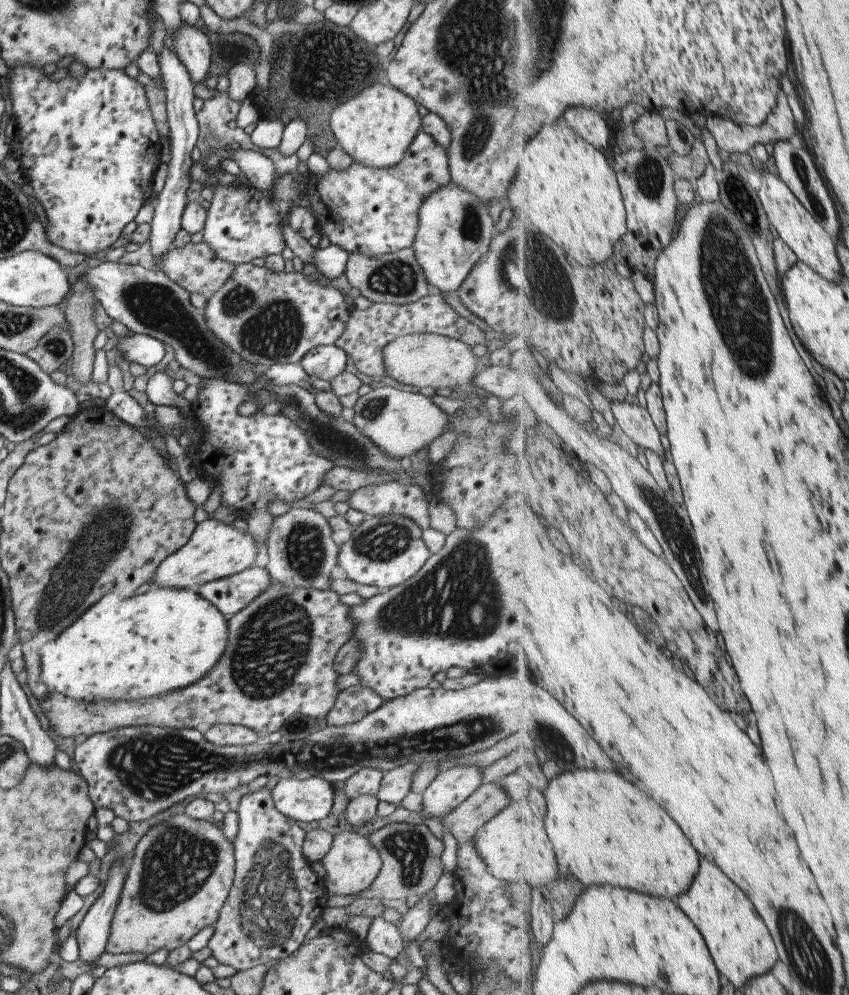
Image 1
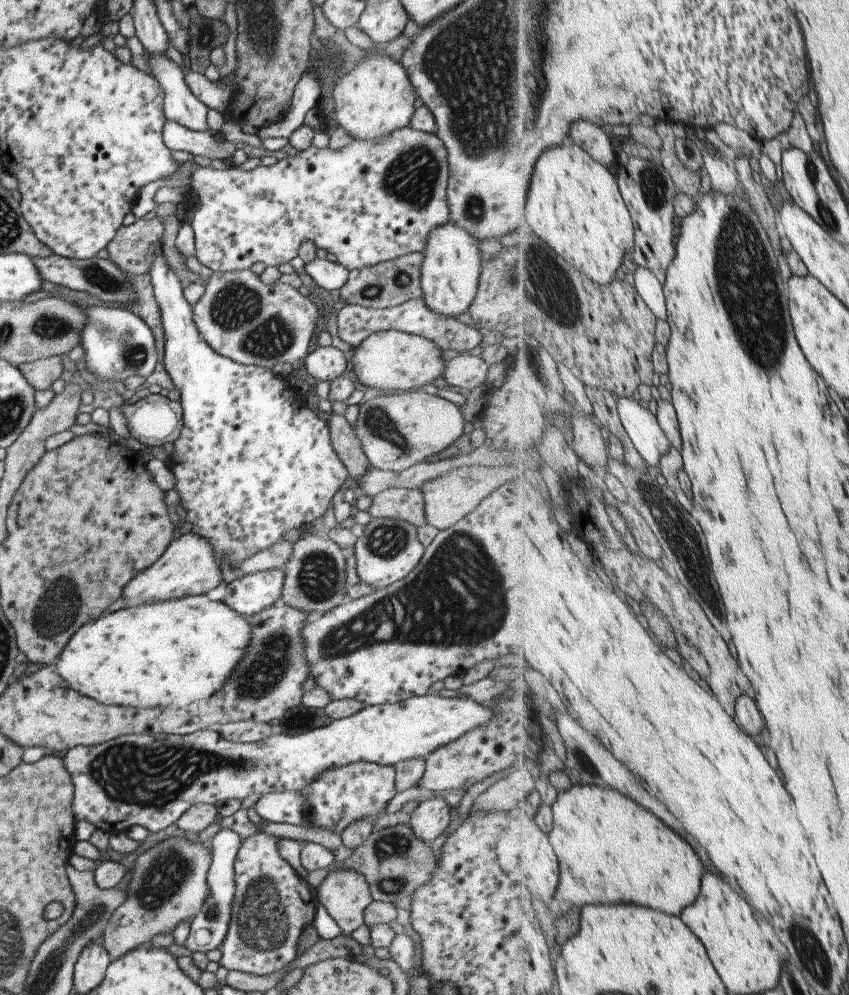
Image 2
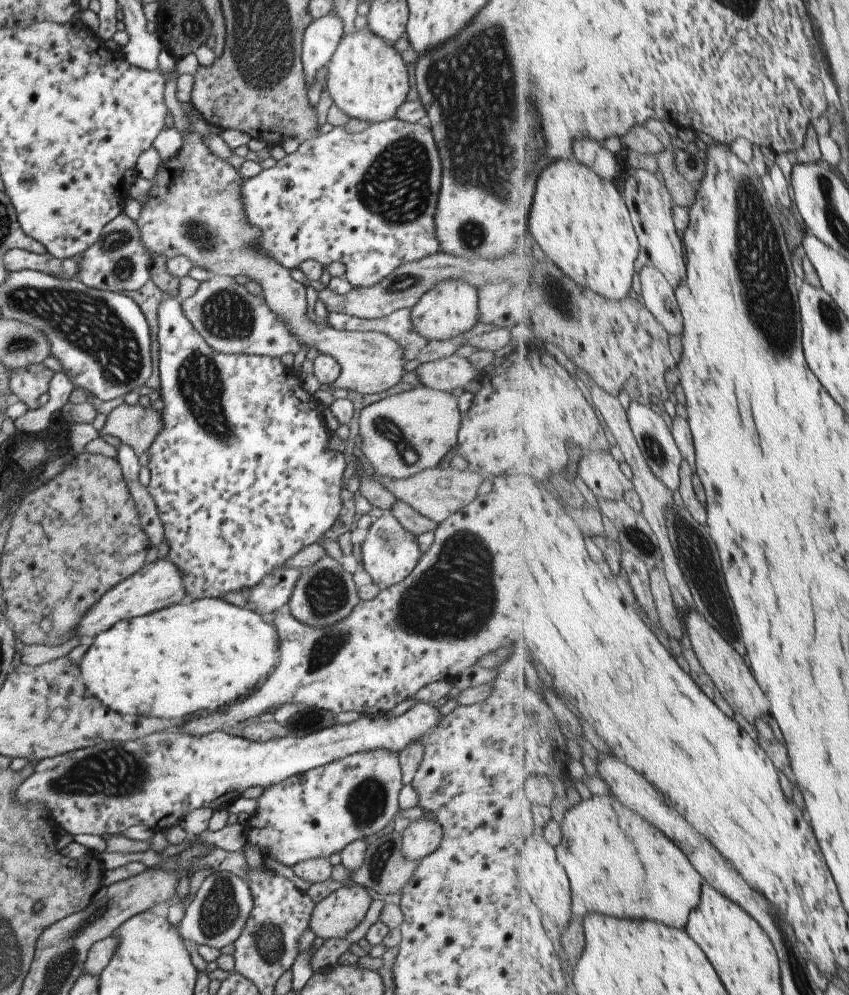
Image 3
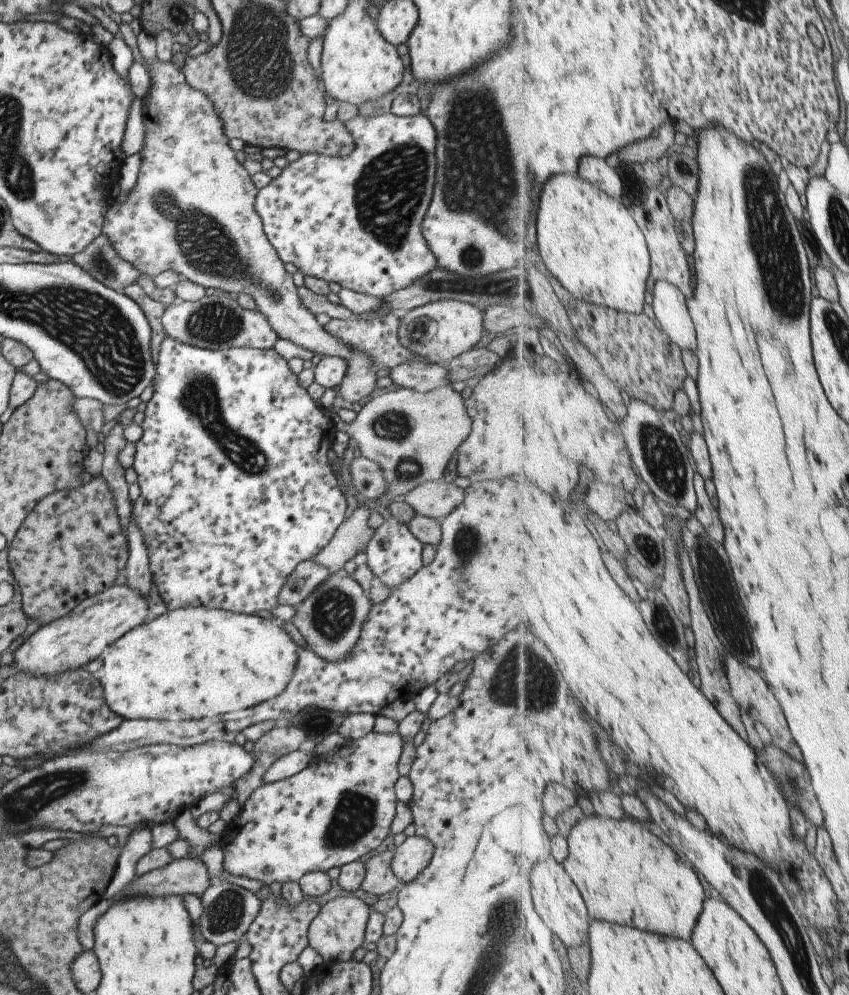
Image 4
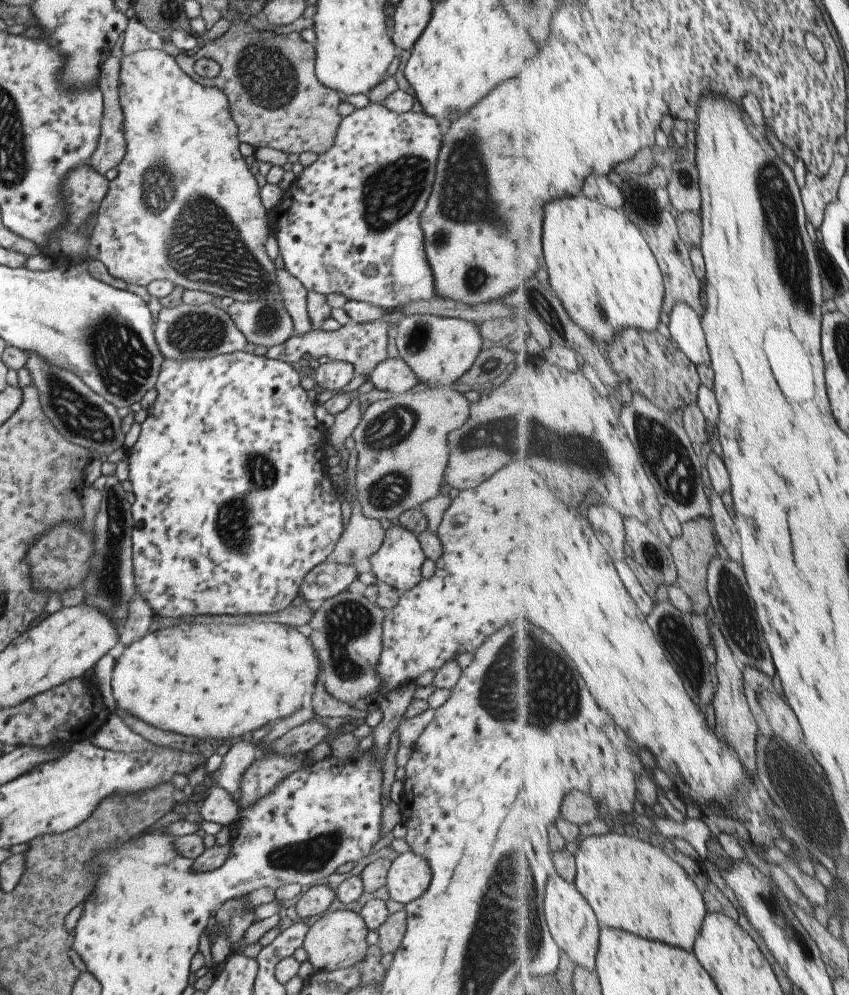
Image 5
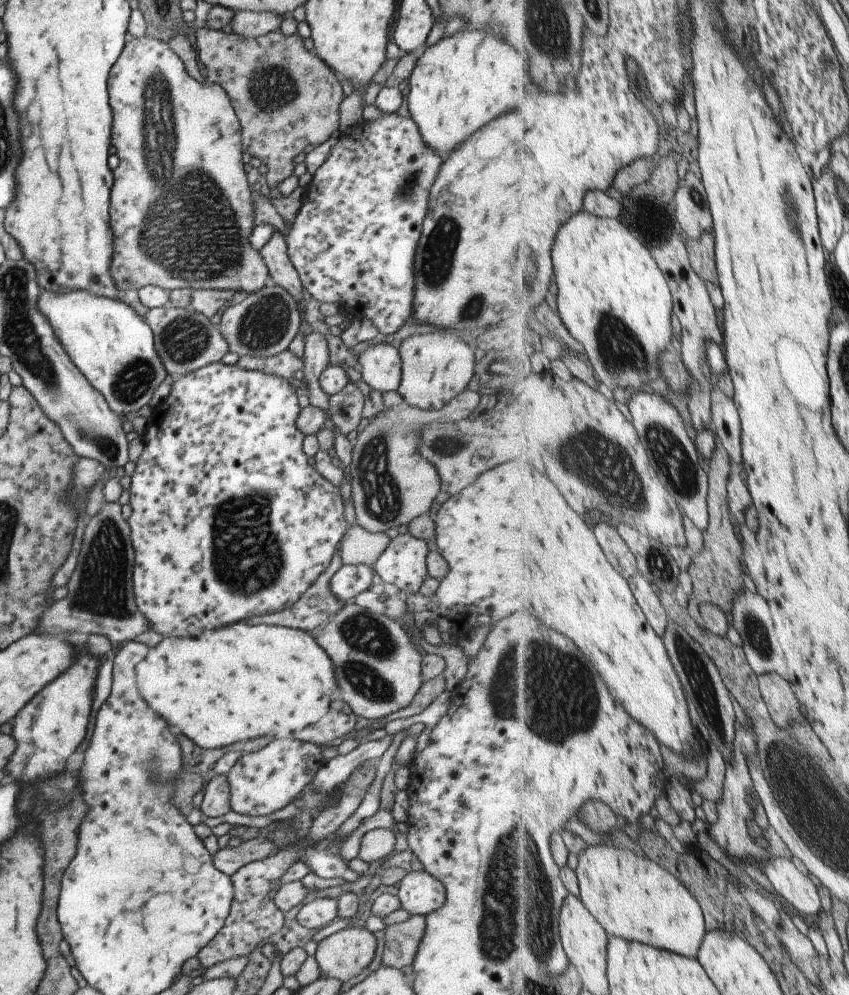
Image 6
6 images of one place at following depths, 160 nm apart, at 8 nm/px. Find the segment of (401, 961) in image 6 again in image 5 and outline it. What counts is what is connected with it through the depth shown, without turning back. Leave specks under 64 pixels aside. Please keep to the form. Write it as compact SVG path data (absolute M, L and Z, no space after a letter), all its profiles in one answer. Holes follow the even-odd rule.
M388 898L384 903L388 917L376 930L378 934L377 946L380 948L382 954L385 954L386 952L393 953L394 950L399 948L406 929L405 905L399 904L399 902L391 900L391 898Z

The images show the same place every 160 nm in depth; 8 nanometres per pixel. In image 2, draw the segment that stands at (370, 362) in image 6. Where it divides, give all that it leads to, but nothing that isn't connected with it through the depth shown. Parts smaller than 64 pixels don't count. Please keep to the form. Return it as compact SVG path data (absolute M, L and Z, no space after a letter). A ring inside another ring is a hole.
M477 352L459 353L444 362L440 376L448 388L455 391L485 388L483 382L487 369L488 365Z

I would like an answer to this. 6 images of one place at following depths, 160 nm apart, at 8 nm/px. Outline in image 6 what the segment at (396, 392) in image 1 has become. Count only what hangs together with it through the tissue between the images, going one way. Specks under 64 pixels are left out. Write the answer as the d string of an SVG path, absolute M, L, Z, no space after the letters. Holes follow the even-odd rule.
M464 389L439 410L421 410L421 408L401 403L398 407L384 408L377 412L361 434L356 436L350 452L347 473L355 524L367 532L378 533L385 532L387 528L399 528L401 524L407 525L410 520L426 514L431 502L440 491L440 480L434 467L421 458L416 451L420 430L427 423L455 423L467 419L473 410L483 408L486 403L487 401L481 398L475 390Z

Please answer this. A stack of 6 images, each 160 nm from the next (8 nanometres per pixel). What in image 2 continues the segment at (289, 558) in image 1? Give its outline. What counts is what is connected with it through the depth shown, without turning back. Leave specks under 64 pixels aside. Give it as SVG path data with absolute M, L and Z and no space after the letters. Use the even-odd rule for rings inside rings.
M301 533L301 539L292 544L292 553L284 564L284 579L280 596L285 605L306 615L322 615L348 600L345 582L344 557L341 549L326 534L323 537Z

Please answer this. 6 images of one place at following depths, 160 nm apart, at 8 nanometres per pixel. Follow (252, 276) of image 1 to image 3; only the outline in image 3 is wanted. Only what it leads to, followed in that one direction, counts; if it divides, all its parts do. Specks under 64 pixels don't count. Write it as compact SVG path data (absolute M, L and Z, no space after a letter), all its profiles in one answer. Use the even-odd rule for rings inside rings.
M209 276L206 282L199 283L197 290L186 299L179 301L180 309L187 322L195 329L195 332L218 353L269 355L278 358L287 352L294 352L300 347L292 337L286 325L274 315L263 302L260 296L252 295L245 290L244 285L238 285L230 276Z

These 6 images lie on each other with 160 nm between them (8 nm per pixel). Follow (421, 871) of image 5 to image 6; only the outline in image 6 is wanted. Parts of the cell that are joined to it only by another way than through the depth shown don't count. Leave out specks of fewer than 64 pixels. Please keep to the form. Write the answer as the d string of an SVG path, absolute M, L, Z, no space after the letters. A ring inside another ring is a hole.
M411 871L400 880L397 898L400 908L410 915L423 915L439 910L444 902L441 882L424 872Z

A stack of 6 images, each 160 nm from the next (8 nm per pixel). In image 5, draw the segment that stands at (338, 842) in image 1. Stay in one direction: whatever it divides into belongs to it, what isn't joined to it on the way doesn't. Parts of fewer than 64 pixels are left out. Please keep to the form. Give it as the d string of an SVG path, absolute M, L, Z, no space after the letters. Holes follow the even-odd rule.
M337 910L329 912L313 923L305 933L302 948L307 953L307 961L315 972L331 972L337 969L346 969L360 963L366 957L367 943L365 936L368 928L363 919L354 912Z

